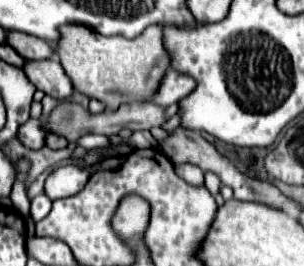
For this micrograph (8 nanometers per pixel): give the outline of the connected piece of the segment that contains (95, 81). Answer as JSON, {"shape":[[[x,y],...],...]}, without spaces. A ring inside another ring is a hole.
{"shape":[[[67,25],[63,41],[57,43],[59,61],[69,73],[75,89],[115,111],[129,101],[141,101],[141,89],[159,89],[165,73],[171,69],[171,57],[163,43],[163,25],[147,27],[139,37],[105,37],[85,25]]]}

